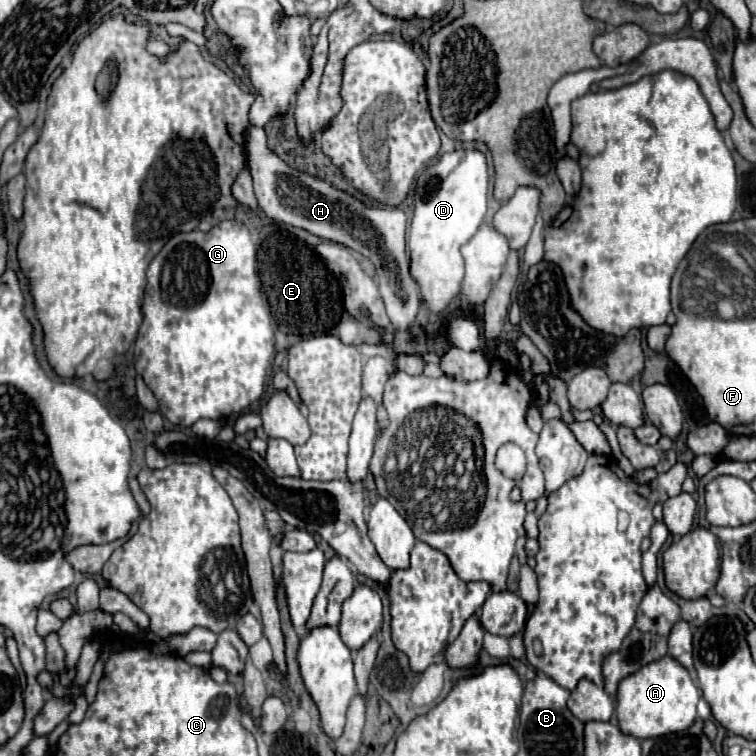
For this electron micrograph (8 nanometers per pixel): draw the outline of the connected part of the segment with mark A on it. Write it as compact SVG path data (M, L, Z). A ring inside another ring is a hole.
M663 656L653 664L647 664L637 672L637 676L629 676L625 684L617 690L617 716L619 728L625 734L635 738L657 738L671 732L681 732L693 724L697 718L697 702L699 688L693 684L685 666L681 666L673 656Z

